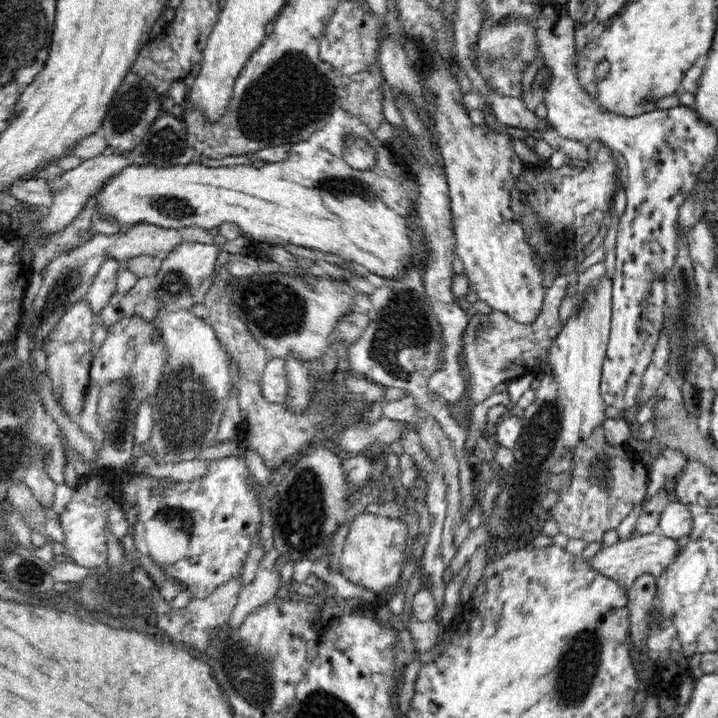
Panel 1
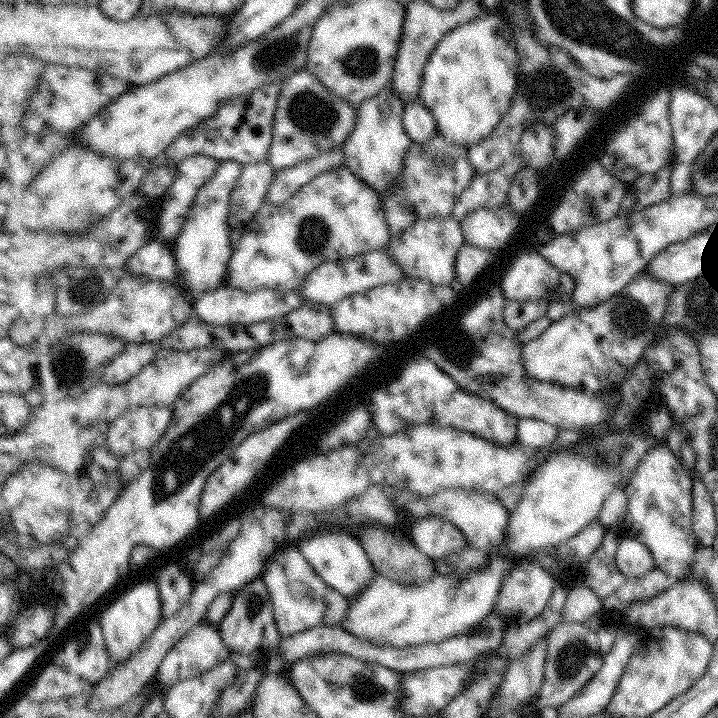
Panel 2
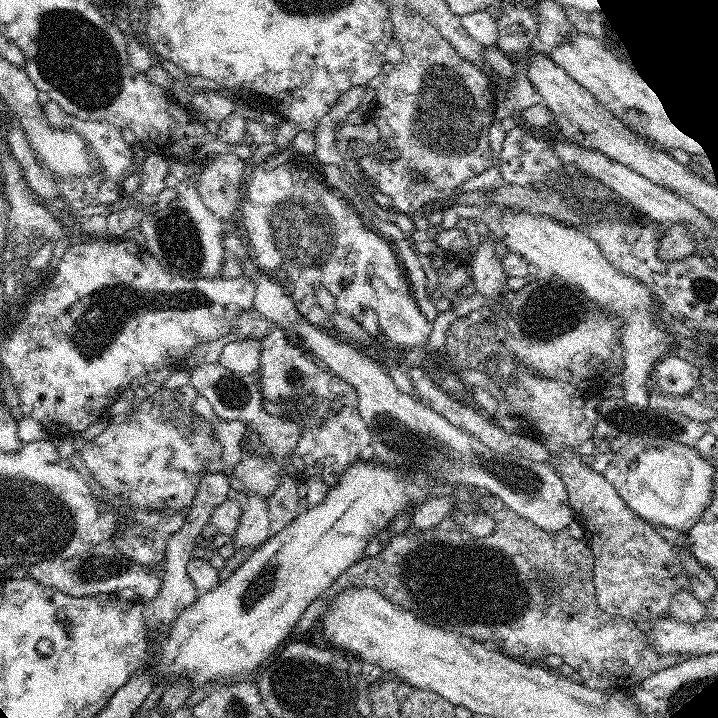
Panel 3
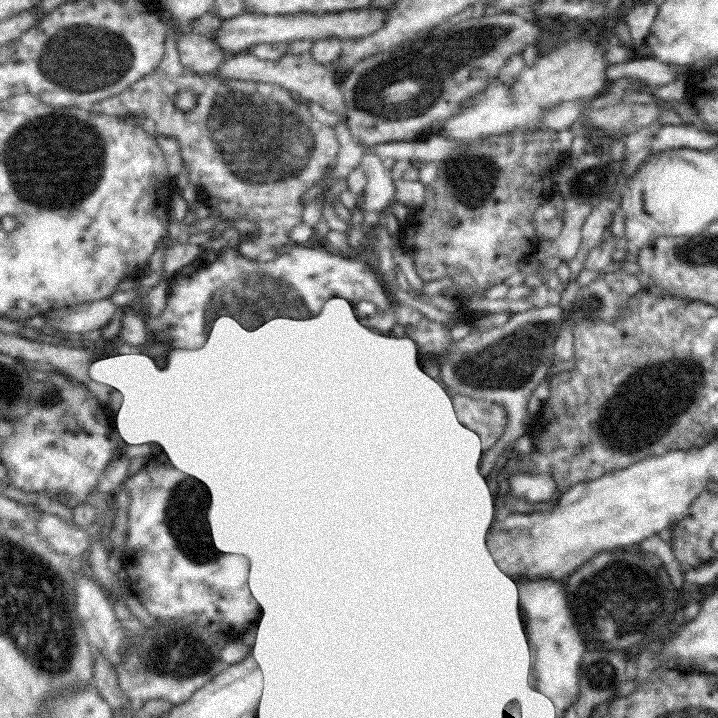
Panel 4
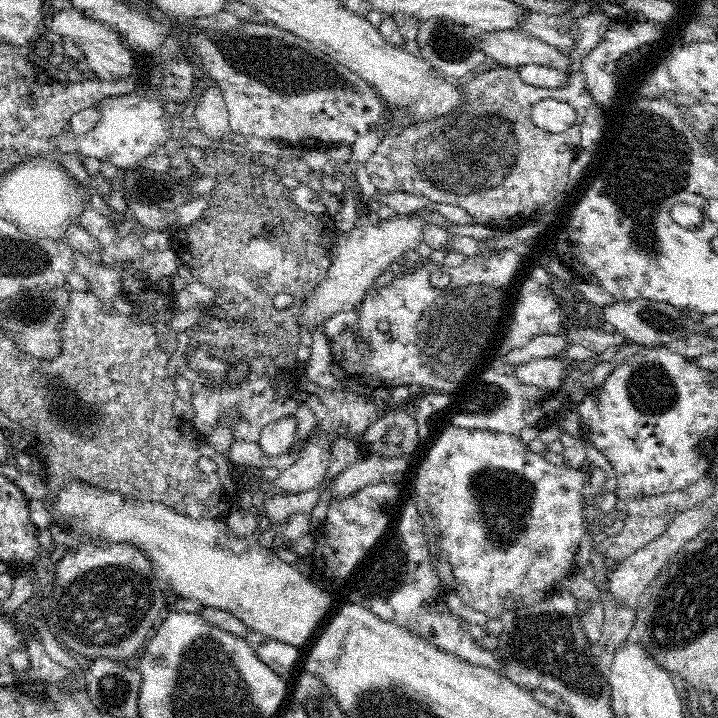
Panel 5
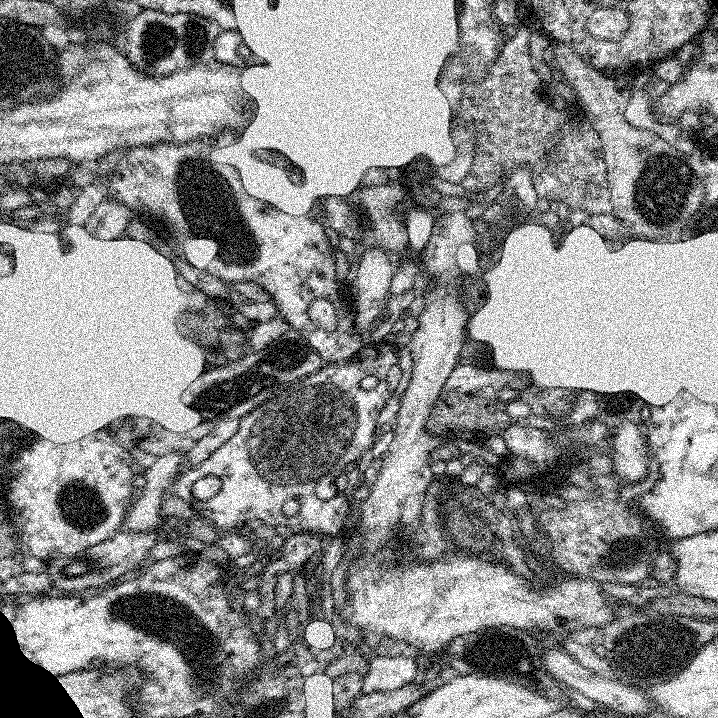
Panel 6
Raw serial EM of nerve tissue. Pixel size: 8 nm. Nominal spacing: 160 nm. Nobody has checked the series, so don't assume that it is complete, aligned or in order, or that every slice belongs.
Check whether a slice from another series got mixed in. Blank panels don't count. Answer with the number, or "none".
2

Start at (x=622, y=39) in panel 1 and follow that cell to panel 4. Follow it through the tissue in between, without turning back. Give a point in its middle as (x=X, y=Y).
(x=703, y=20)

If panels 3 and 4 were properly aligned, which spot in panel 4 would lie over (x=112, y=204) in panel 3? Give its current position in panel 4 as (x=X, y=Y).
(x=113, y=447)

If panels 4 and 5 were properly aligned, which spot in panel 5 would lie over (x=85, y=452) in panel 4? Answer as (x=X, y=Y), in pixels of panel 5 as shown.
(x=622, y=446)

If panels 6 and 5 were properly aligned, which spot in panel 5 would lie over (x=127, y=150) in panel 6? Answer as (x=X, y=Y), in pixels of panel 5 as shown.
(x=413, y=644)

